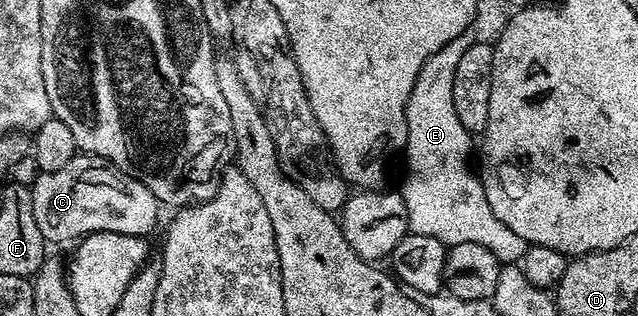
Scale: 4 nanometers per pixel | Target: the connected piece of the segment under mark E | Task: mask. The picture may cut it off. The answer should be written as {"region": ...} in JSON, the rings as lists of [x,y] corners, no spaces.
{"region":[[[467,34],[453,38],[453,42],[445,42],[445,46],[441,46],[441,50],[437,50],[437,54],[433,54],[424,62],[417,74],[417,82],[413,82],[413,90],[409,94],[409,102],[405,110],[405,122],[407,123],[407,143],[405,145],[405,152],[407,151],[407,169],[403,172],[403,188],[401,187],[401,195],[405,202],[405,210],[407,211],[407,227],[411,232],[425,234],[429,238],[437,238],[440,242],[448,246],[465,242],[473,242],[480,246],[485,246],[486,250],[491,250],[499,259],[501,265],[515,266],[522,261],[525,250],[529,247],[528,242],[525,238],[521,238],[521,234],[513,234],[513,230],[509,230],[509,226],[505,226],[505,222],[501,222],[501,218],[497,218],[497,214],[493,214],[493,210],[489,206],[489,198],[485,198],[483,183],[479,181],[478,175],[473,171],[473,160],[471,164],[472,133],[467,132],[465,126],[461,126],[460,120],[457,119],[457,110],[453,106],[453,77],[456,76],[457,66],[461,63],[461,54],[465,54],[465,50],[469,50],[471,43],[473,43],[472,37]]]}

